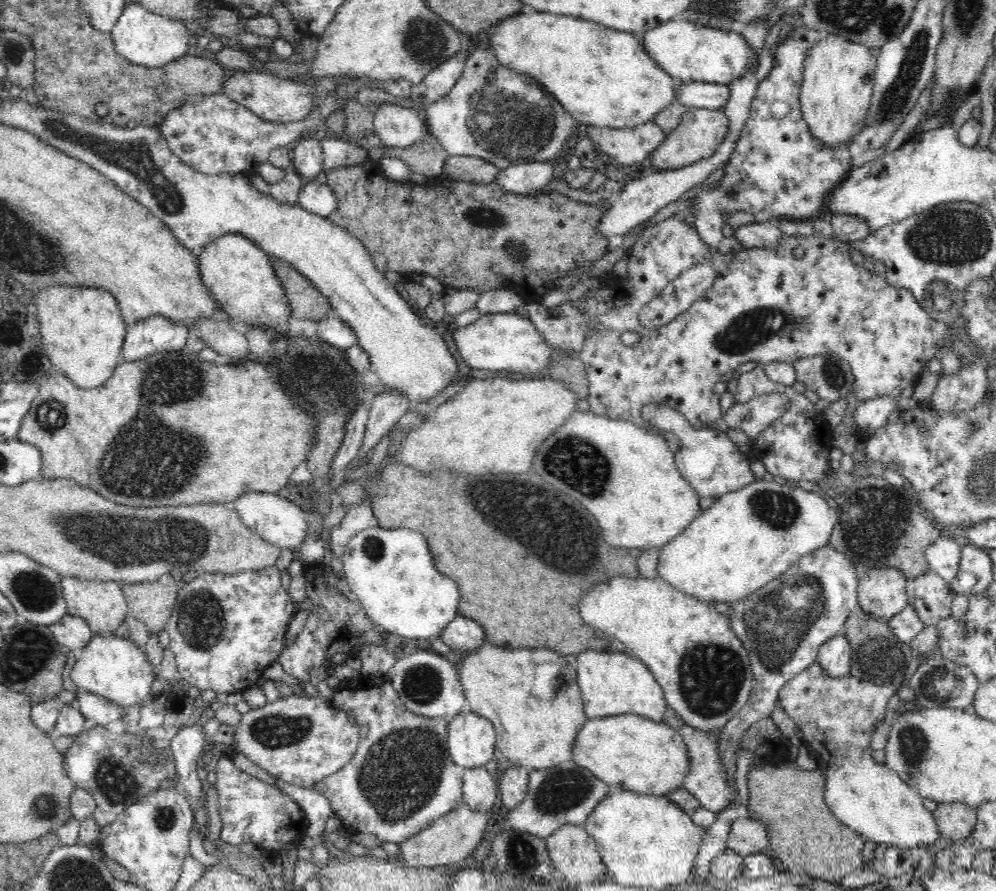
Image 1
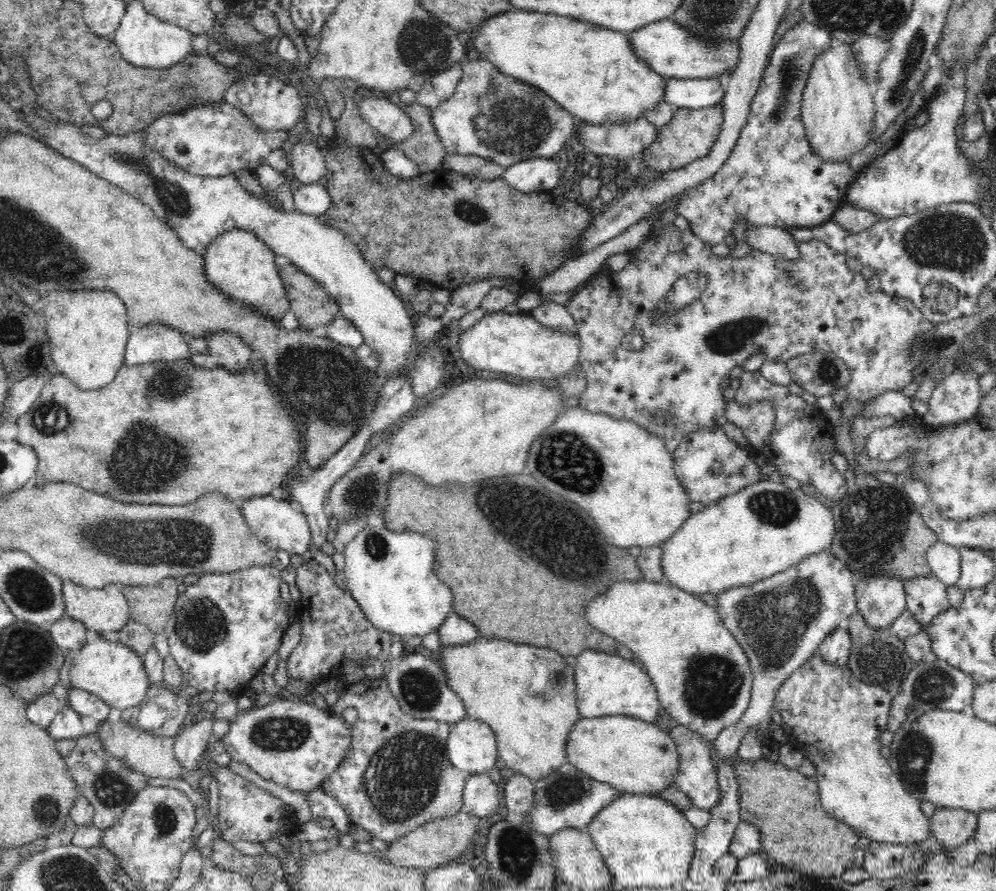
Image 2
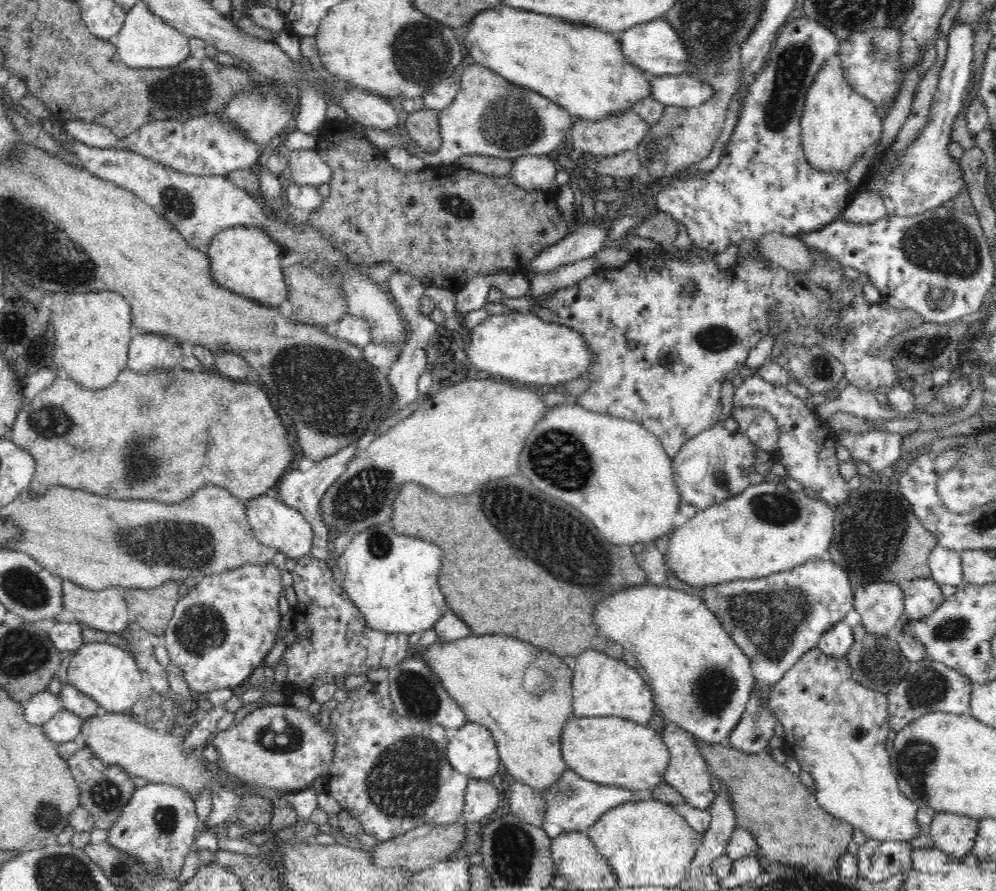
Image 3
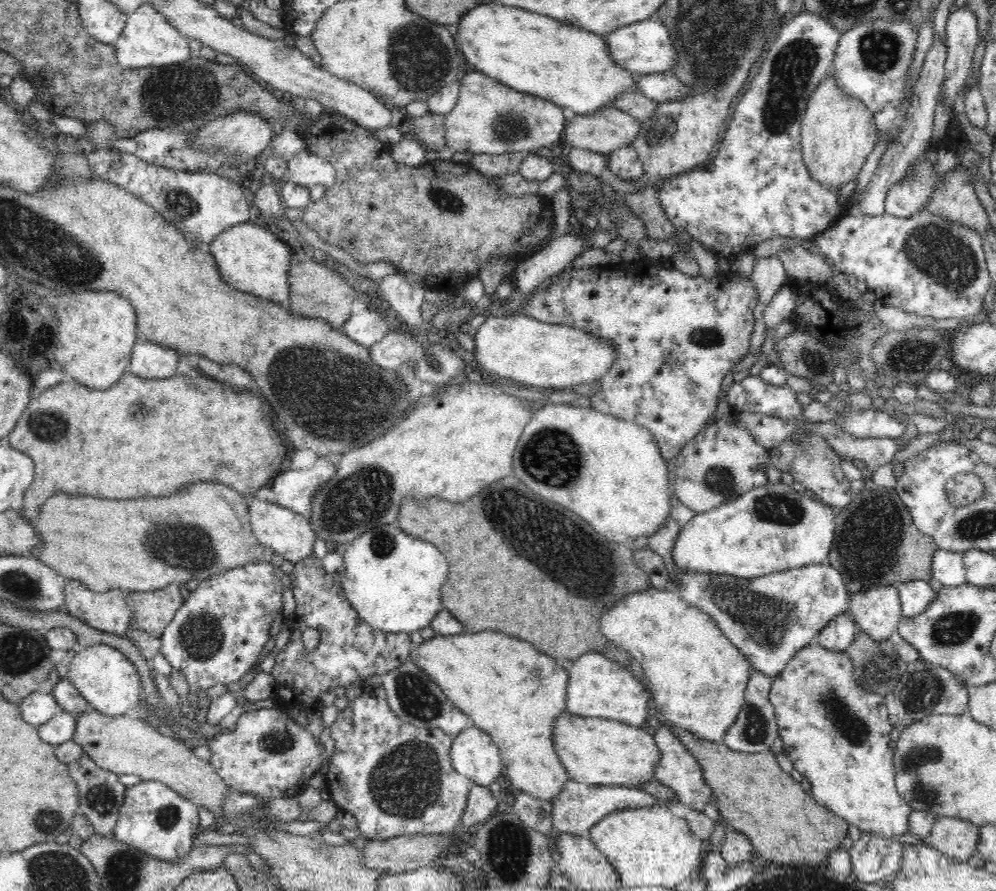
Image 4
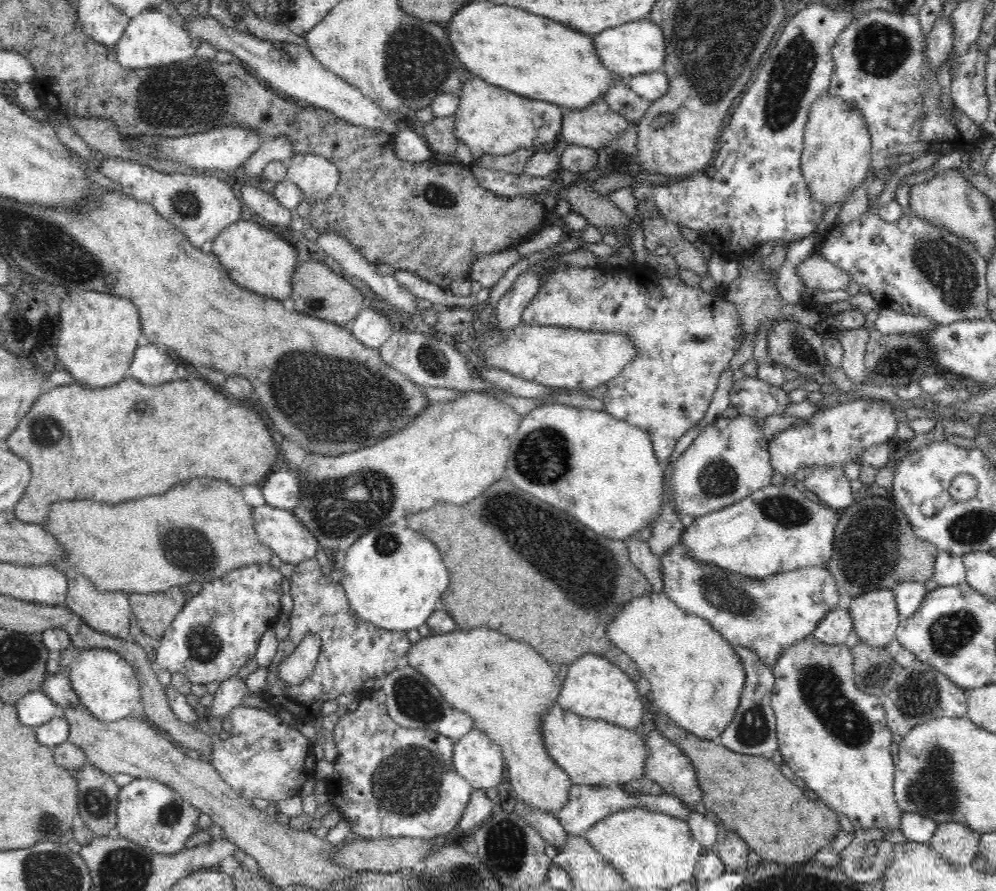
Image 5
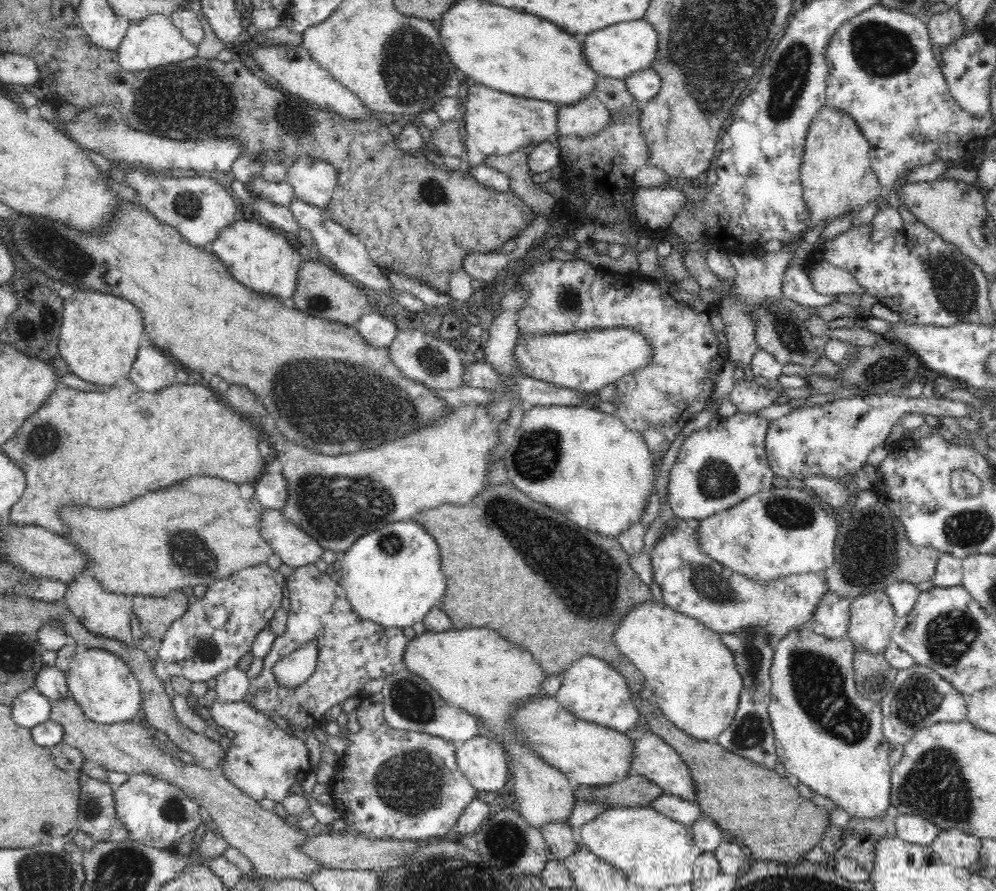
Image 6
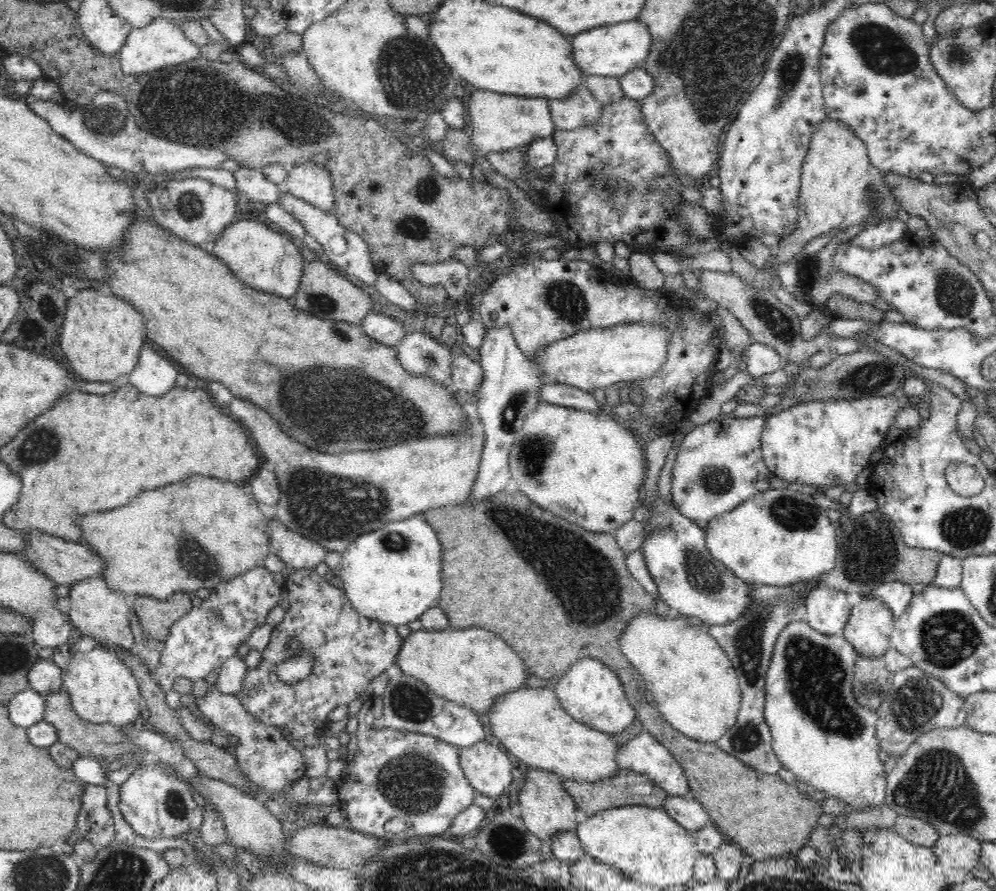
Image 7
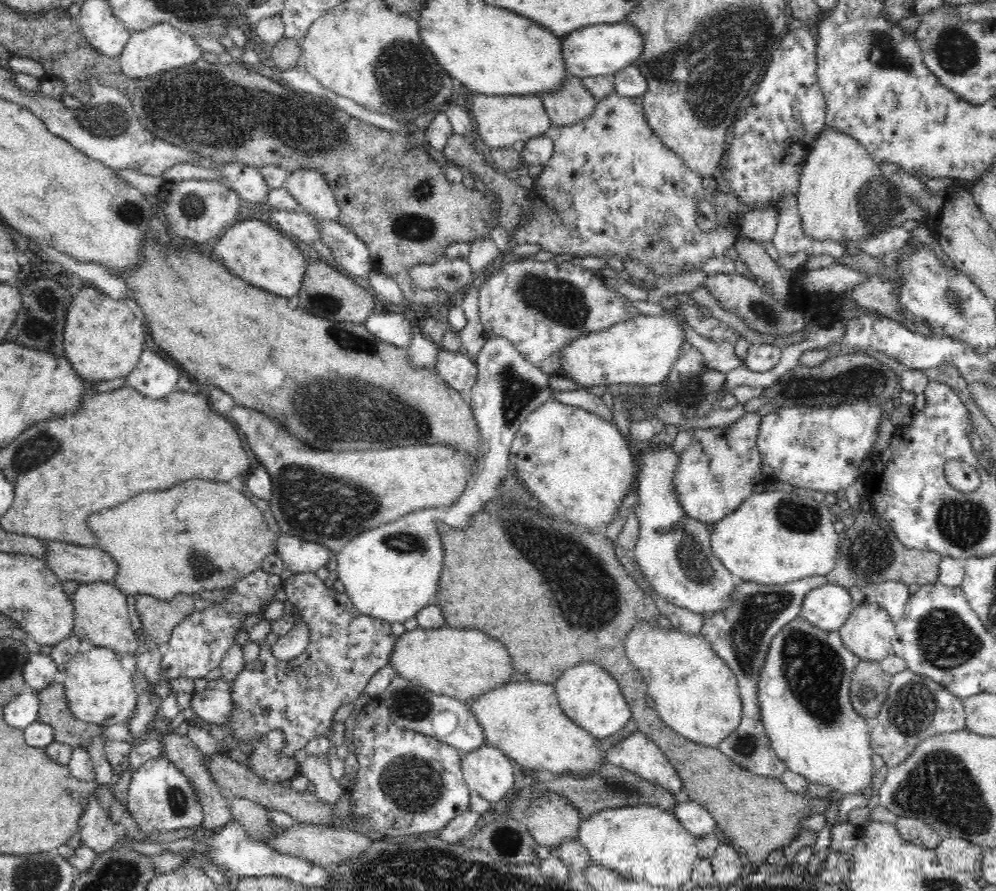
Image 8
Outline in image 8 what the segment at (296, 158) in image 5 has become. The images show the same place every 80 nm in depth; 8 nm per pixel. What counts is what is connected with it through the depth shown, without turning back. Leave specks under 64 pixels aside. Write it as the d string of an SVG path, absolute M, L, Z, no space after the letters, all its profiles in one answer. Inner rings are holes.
M314 169L295 170L283 186L314 220L337 221L340 207L322 173Z

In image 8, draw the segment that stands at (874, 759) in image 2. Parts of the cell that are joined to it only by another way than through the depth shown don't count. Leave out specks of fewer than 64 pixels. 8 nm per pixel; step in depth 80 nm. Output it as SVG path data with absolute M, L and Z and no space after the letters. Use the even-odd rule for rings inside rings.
M799 615L770 642L756 686L756 699L772 748L788 769L802 774L809 783L826 784L834 791L840 790L844 794L860 791L870 795L873 752L869 733L872 725L860 718L849 699L851 678L860 661L844 646L838 631L816 628Z

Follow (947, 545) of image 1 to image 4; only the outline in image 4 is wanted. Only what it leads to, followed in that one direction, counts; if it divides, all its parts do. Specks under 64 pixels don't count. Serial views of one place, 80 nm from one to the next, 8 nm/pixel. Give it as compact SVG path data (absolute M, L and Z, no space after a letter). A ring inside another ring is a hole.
M938 549L932 561L933 578L944 587L960 586L967 583L963 553Z

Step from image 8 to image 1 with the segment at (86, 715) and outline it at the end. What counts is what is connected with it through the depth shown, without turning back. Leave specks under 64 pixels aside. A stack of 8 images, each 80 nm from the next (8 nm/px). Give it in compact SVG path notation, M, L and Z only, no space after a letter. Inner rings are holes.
M100 634L94 635L78 652L77 661L71 670L72 682L78 689L100 695L130 711L148 696L156 678L152 665L148 663L144 651L138 645L128 639L120 637L107 639Z

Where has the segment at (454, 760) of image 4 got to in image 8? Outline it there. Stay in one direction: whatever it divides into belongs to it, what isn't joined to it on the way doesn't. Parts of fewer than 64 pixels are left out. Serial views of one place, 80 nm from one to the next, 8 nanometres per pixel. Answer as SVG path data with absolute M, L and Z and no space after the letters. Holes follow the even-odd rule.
M481 746L461 758L461 771L468 788L476 790L484 800L496 803L514 786L515 766L502 751Z

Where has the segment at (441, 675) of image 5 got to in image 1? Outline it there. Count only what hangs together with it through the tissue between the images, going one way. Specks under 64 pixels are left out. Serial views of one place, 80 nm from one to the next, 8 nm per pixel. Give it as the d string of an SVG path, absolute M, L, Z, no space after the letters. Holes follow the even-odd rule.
M480 644L472 650L454 652L450 660L460 677L467 709L494 725L497 748L512 766L528 769L531 773L533 770L547 769L571 760L574 738L580 726L588 720L576 682L576 665L567 663L561 654L548 648L508 650L492 644Z

